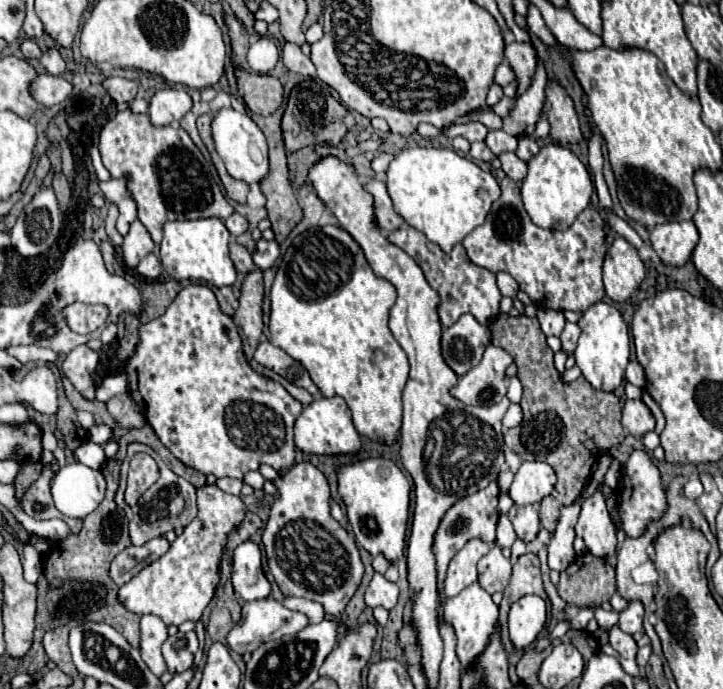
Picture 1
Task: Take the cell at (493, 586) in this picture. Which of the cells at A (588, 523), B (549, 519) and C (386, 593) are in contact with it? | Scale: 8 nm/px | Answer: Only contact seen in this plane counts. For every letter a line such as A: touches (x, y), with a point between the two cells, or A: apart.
A: apart
B: apart
C: apart

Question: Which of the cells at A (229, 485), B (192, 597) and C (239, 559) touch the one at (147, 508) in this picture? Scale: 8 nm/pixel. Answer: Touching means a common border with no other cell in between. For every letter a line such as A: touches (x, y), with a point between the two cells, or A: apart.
A: apart
B: touches (195, 513)
C: apart

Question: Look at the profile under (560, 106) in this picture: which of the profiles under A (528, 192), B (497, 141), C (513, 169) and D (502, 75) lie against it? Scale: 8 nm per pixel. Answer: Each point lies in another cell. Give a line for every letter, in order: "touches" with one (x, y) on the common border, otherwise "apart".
A: touches (559, 144)
B: apart
C: apart
D: apart

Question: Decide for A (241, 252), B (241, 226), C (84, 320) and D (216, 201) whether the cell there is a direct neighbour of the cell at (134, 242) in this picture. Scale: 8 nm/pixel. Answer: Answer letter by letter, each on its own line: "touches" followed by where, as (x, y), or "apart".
A: apart
B: apart
C: apart
D: touches (148, 231)

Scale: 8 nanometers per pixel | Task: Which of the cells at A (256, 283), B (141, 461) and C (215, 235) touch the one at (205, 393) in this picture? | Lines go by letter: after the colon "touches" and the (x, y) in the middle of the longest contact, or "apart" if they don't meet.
A: touches (242, 338)
B: apart
C: touches (200, 282)

